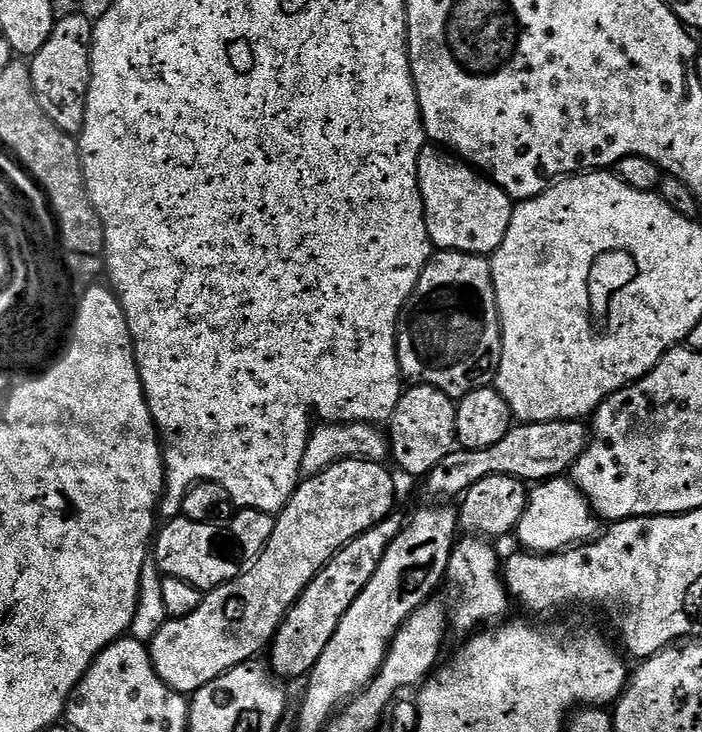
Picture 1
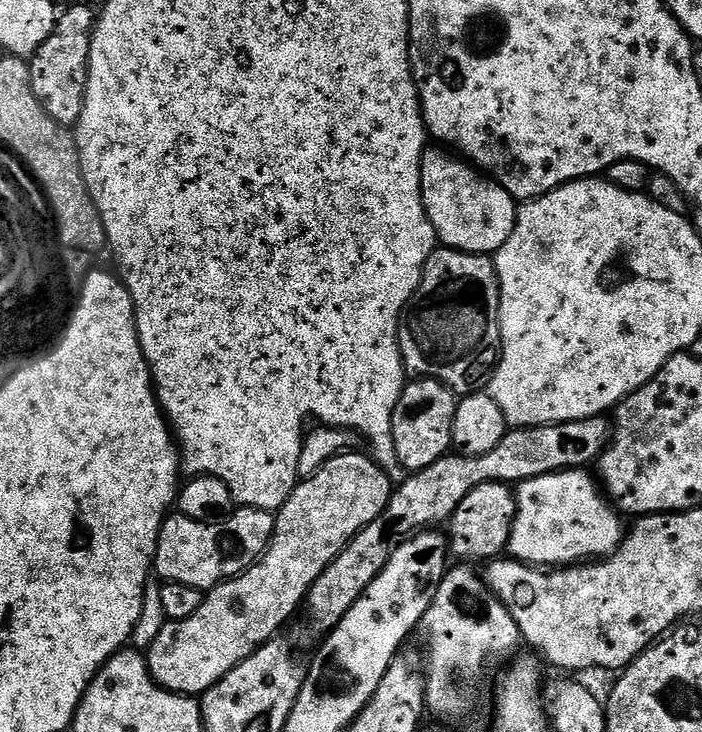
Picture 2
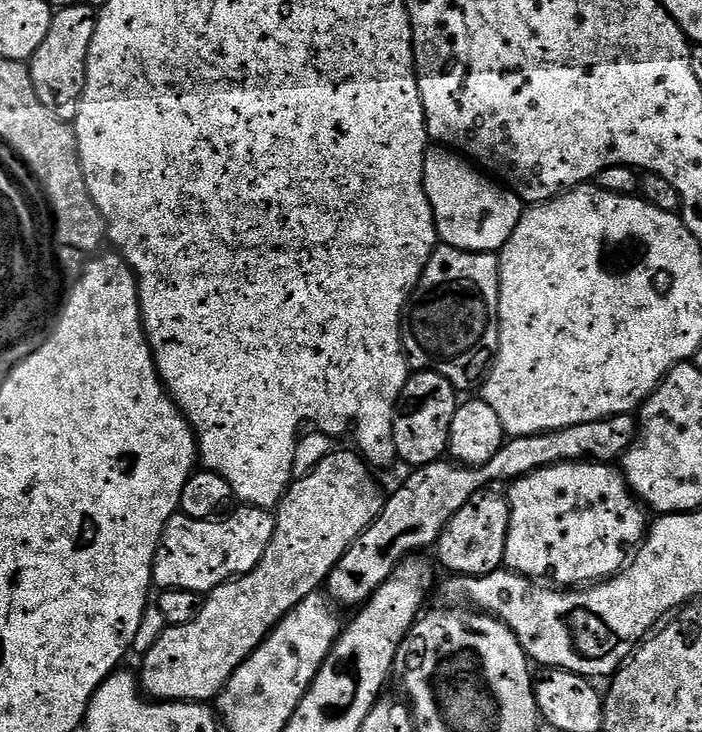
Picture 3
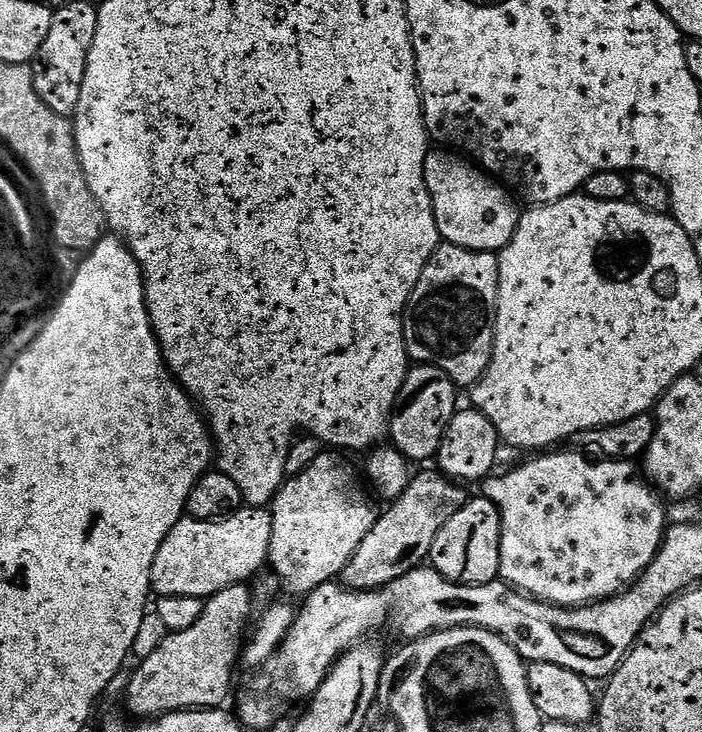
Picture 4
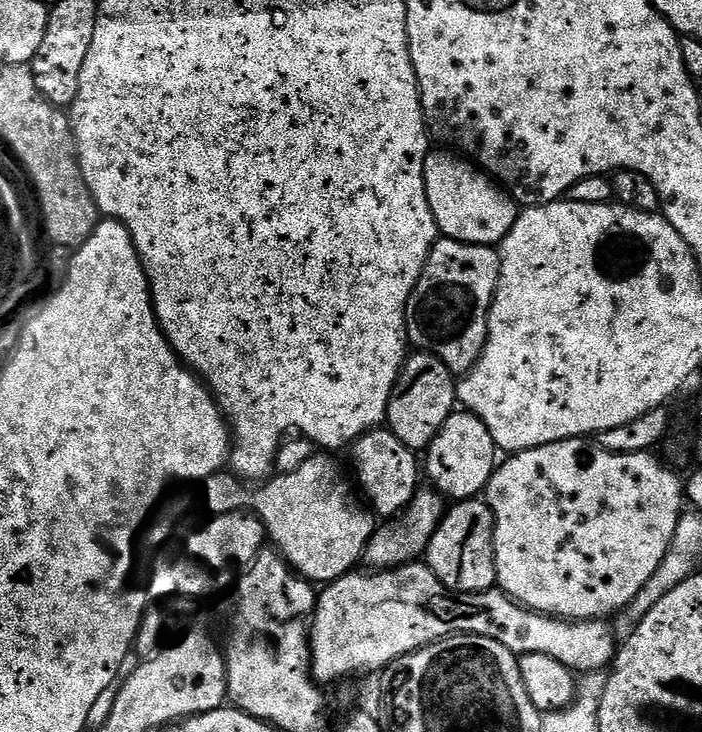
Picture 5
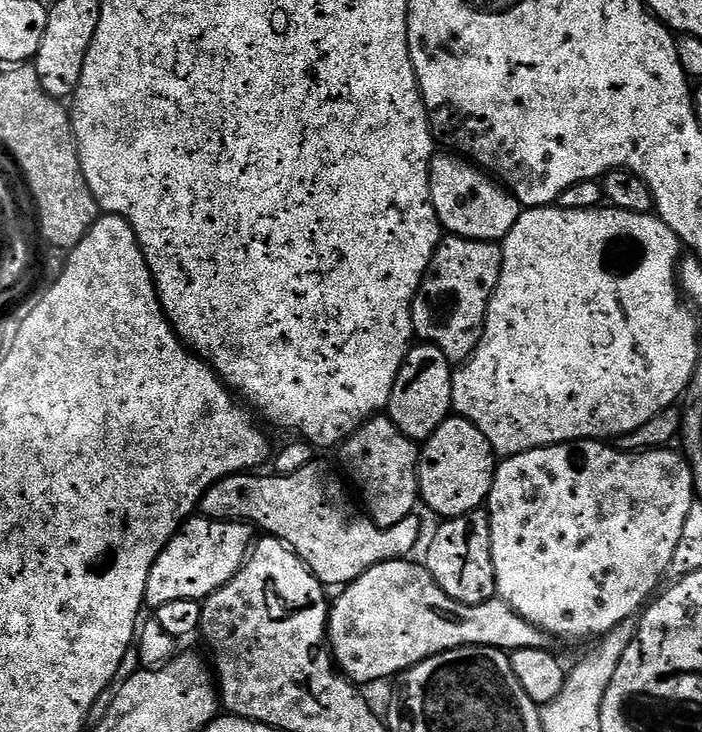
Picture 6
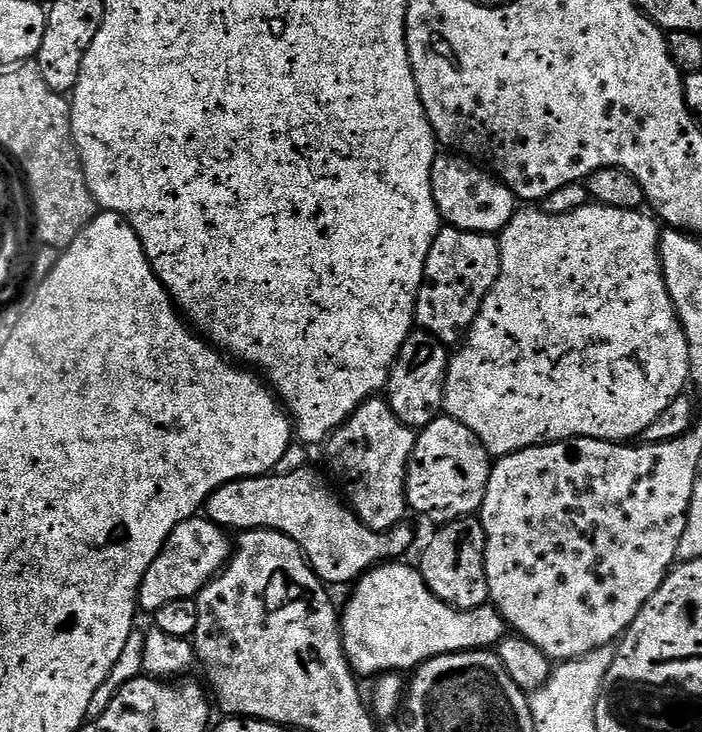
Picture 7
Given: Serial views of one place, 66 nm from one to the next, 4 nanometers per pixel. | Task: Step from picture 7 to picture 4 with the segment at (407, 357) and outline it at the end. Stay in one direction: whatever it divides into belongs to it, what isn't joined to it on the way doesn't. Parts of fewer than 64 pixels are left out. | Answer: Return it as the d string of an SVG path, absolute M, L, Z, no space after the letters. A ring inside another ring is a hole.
M416 364L409 367L400 393L396 395L396 407L392 409L390 425L391 443L409 462L437 459L448 423L458 411L456 392L458 393L457 384L432 364Z

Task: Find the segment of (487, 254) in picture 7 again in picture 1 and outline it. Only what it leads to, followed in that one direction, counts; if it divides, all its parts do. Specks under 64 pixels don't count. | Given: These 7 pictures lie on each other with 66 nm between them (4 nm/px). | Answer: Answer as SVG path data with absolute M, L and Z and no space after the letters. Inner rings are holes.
M437 251L429 260L428 265L422 270L422 278L418 278L418 286L410 294L410 298L404 304L404 310L400 314L400 323L396 326L396 357L400 363L400 371L409 381L416 384L429 384L446 395L459 398L470 394L479 388L487 388L495 381L496 372L500 369L500 355L502 354L502 338L500 337L500 315L496 309L496 295L494 294L494 282L492 281L492 266L489 257L475 252L446 252Z

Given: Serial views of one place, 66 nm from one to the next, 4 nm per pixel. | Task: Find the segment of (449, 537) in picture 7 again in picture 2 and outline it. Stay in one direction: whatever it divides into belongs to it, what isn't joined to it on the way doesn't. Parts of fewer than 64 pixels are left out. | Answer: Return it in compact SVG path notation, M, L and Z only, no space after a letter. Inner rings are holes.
M483 484L470 490L470 494L462 498L458 510L452 515L450 521L451 555L457 556L455 559L460 562L476 562L472 560L491 562L497 559L507 549L515 517L516 498L509 485Z

